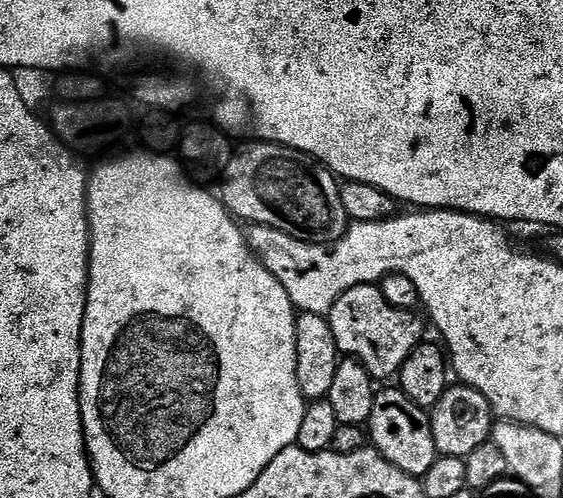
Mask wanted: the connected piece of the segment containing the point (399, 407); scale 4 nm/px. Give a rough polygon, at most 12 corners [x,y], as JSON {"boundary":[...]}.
{"boundary":[[401,388],[375,392],[368,437],[421,479],[439,457],[430,415]]}

